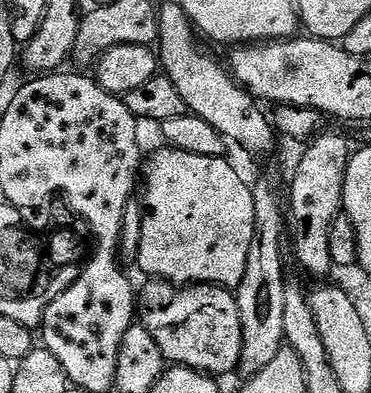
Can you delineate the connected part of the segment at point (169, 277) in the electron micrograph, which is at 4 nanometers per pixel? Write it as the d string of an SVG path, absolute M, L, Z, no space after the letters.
M171 146L161 147L161 152L156 152L152 157L147 157L142 168L142 184L144 188L144 204L148 207L148 213L144 216L144 221L138 225L141 234L140 249L136 254L135 263L140 264L142 271L148 278L166 280L169 284L179 284L187 286L190 284L216 284L219 288L235 290L242 282L242 274L246 274L246 258L250 258L250 242L254 242L254 198L252 188L242 177L236 173L236 168L232 164L227 164L224 156L203 156L202 154L186 154L182 150Z

